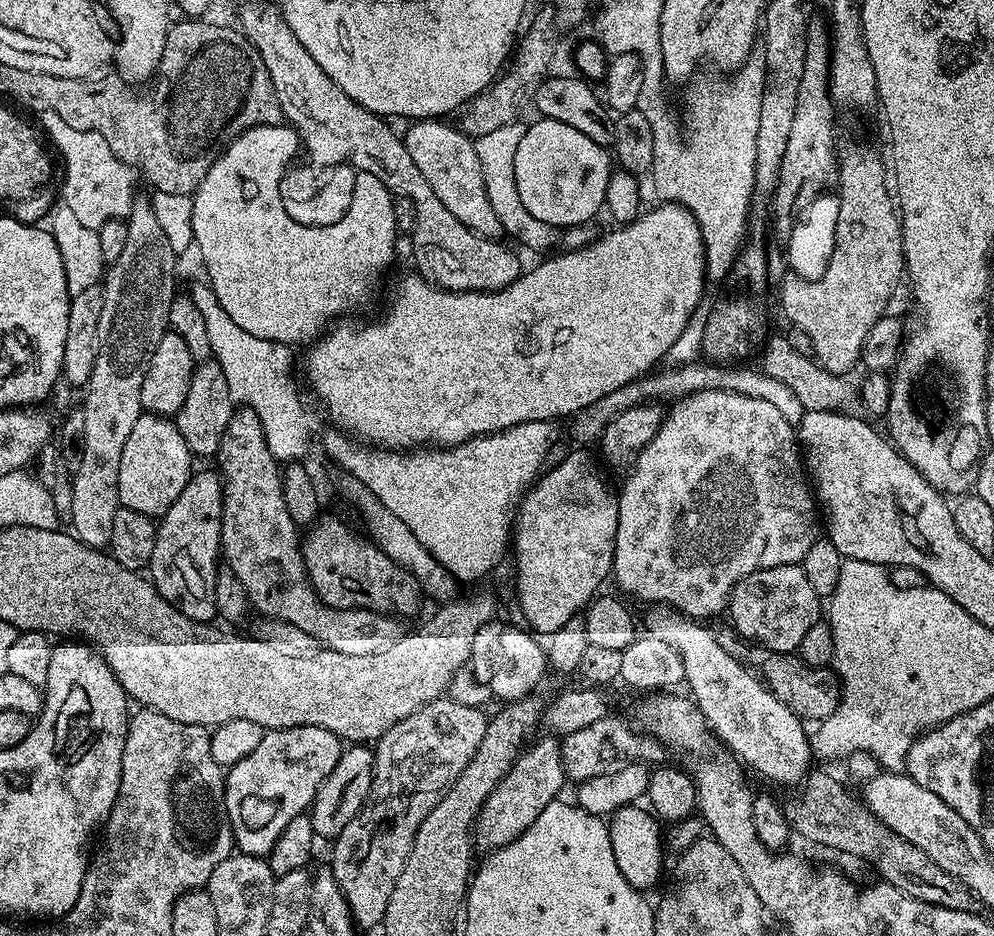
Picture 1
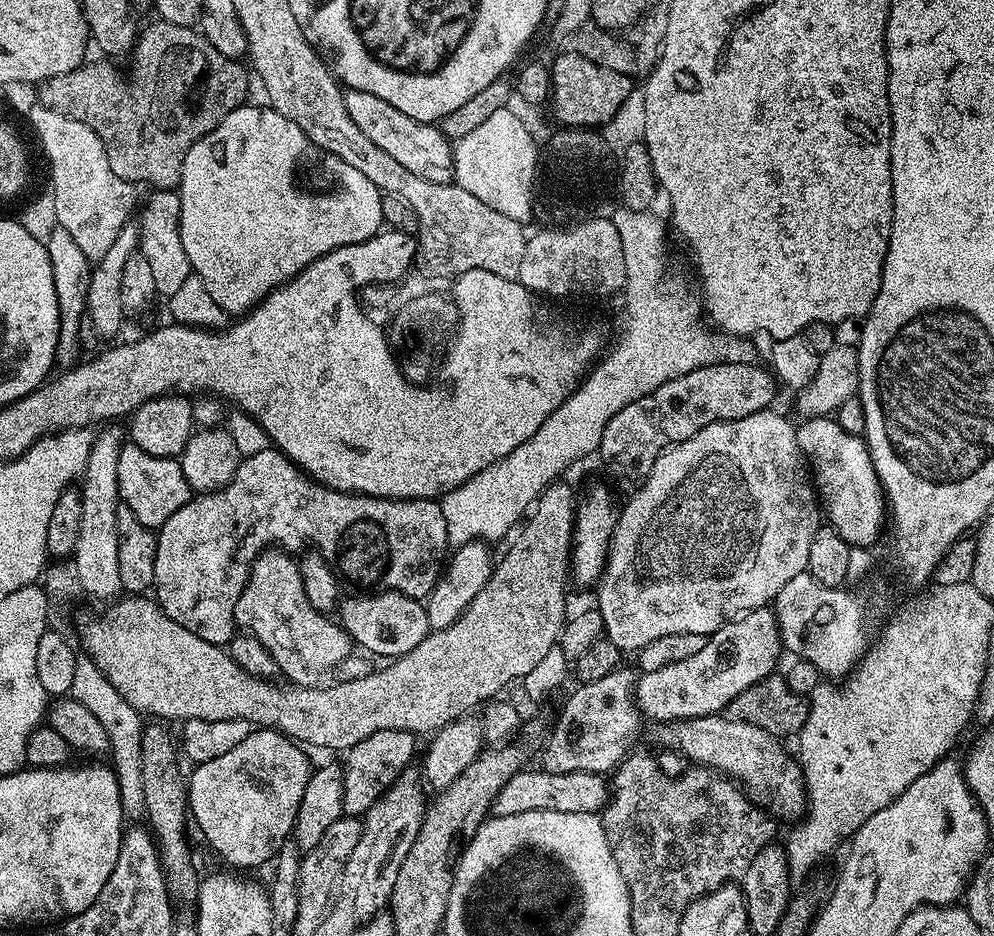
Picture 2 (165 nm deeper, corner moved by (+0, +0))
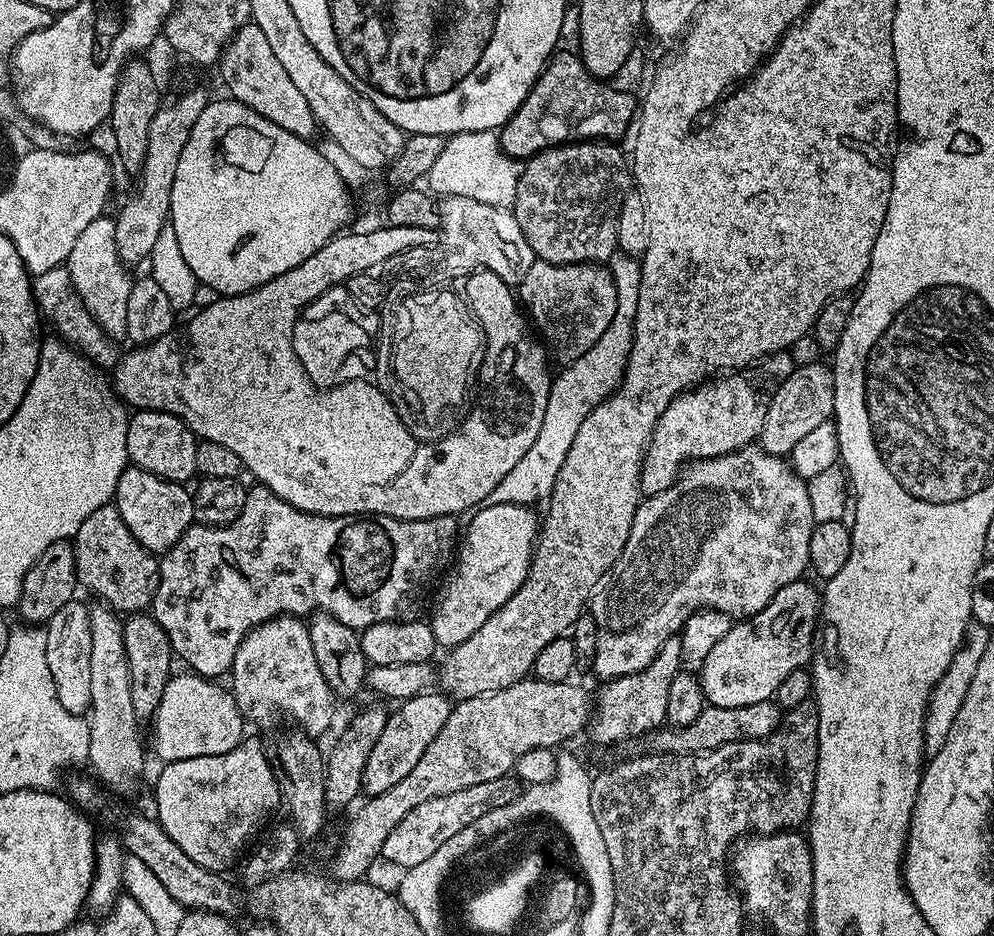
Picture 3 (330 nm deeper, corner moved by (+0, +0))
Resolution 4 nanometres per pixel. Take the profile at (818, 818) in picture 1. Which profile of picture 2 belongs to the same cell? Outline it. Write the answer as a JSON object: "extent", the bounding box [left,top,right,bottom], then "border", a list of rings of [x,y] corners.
{"extent":[660,714,808,822],"border":[[[724,714],[715,716],[699,716],[693,720],[673,720],[660,732],[661,745],[667,746],[673,752],[680,752],[696,766],[714,768],[730,780],[743,786],[748,795],[767,810],[777,821],[796,822],[803,817],[808,807],[808,791],[804,785],[804,772],[800,768],[800,761],[795,755],[788,756],[781,741],[771,736],[762,726],[750,726],[750,722],[738,722]]]}

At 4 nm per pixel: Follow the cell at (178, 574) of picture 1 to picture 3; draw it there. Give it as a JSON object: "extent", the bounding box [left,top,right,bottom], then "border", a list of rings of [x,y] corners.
{"extent":[150,486,458,678],"border":[[[252,486],[248,488],[246,502],[242,506],[238,518],[234,518],[234,522],[223,524],[217,528],[209,524],[193,523],[192,527],[186,530],[186,534],[182,534],[182,538],[178,538],[178,542],[174,542],[171,550],[159,557],[160,581],[150,605],[150,614],[167,634],[173,653],[179,659],[181,656],[192,667],[189,669],[195,675],[205,678],[220,678],[223,672],[224,675],[231,673],[234,654],[238,654],[238,646],[242,646],[246,634],[278,615],[308,618],[317,612],[325,612],[338,618],[338,622],[357,630],[363,630],[372,624],[382,622],[403,622],[417,619],[421,615],[420,607],[424,604],[424,595],[427,594],[432,579],[440,571],[443,573],[449,567],[450,561],[457,551],[458,528],[456,532],[456,523],[458,520],[455,516],[439,516],[421,520],[399,520],[389,516],[319,516],[303,512],[282,502],[282,498],[278,498],[278,494],[274,494],[266,487]]]}

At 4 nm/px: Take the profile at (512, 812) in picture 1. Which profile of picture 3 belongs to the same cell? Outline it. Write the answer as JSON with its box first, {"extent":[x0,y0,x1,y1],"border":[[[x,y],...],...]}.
{"extent":[590,635,682,744],"border":[[[674,635],[660,648],[660,652],[653,658],[648,666],[634,674],[626,674],[617,680],[607,681],[597,696],[594,696],[594,715],[590,720],[590,733],[596,744],[616,744],[628,735],[647,737],[649,732],[655,732],[666,721],[666,701],[670,695],[670,682],[682,670],[682,657],[680,655],[680,637]]]}

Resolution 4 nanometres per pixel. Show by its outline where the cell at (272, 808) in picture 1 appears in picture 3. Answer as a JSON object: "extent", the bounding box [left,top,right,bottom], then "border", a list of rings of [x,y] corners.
{"extent":[155,738,282,873],"border":[[[251,738],[245,739],[227,754],[173,760],[161,768],[164,769],[156,780],[155,819],[159,820],[162,830],[166,830],[178,850],[182,850],[186,858],[190,858],[190,862],[198,862],[198,866],[211,872],[223,873],[224,868],[230,867],[235,862],[236,855],[249,847],[248,839],[252,835],[255,837],[265,827],[264,819],[282,804],[280,787],[276,775],[272,772],[272,766],[268,763],[265,749]]]}

